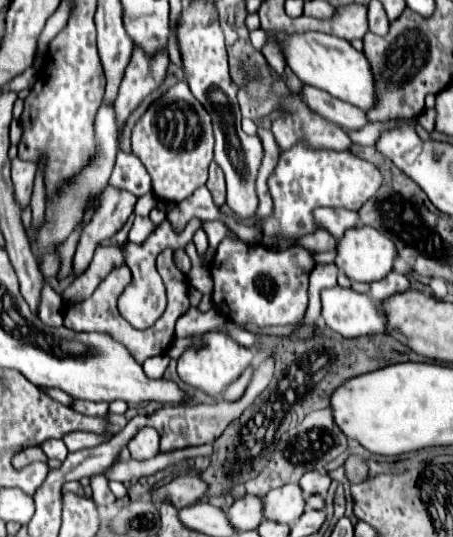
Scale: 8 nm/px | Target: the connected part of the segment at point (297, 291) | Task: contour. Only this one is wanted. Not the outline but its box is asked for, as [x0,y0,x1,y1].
[213,238,317,328]

